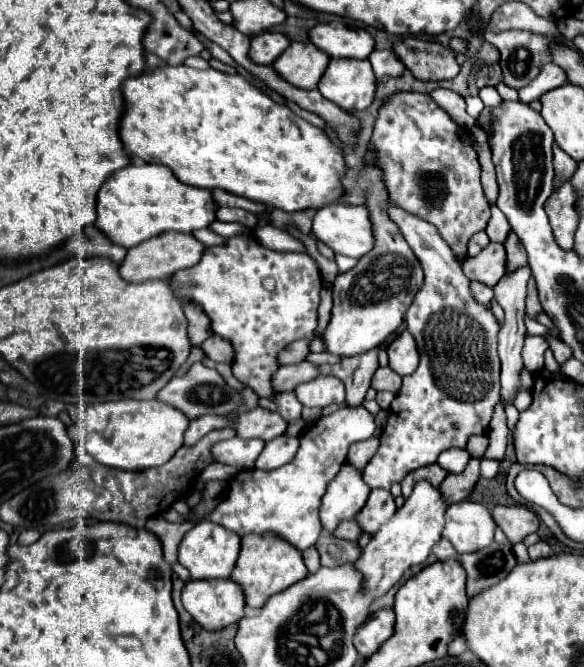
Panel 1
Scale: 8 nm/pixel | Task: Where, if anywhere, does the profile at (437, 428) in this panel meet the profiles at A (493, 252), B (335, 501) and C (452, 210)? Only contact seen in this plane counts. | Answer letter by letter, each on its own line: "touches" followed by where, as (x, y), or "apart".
A: touches (464, 273)
B: touches (365, 481)
C: touches (430, 223)

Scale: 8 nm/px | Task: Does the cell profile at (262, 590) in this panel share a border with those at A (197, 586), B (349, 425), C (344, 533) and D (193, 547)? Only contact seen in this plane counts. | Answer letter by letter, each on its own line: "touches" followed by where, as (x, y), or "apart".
A: touches (242, 590)
B: touches (276, 535)
C: apart
D: touches (237, 557)

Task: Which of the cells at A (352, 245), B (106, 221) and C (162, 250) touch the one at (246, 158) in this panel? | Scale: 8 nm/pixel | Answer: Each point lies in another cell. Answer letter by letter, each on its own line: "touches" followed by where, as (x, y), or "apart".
A: touches (328, 203)
B: touches (175, 177)
C: apart

